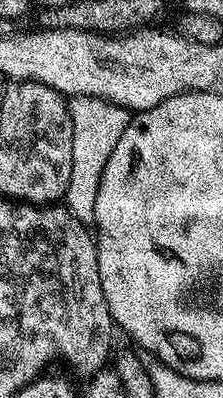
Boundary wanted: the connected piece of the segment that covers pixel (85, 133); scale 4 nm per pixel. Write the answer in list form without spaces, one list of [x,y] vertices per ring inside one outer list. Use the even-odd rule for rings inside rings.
[[[73,97],[68,106],[74,127],[74,159],[70,171],[70,187],[66,191],[63,204],[83,225],[91,226],[96,219],[99,201],[99,187],[103,183],[106,163],[122,139],[130,120],[129,110],[113,101],[103,101],[101,97]]]

